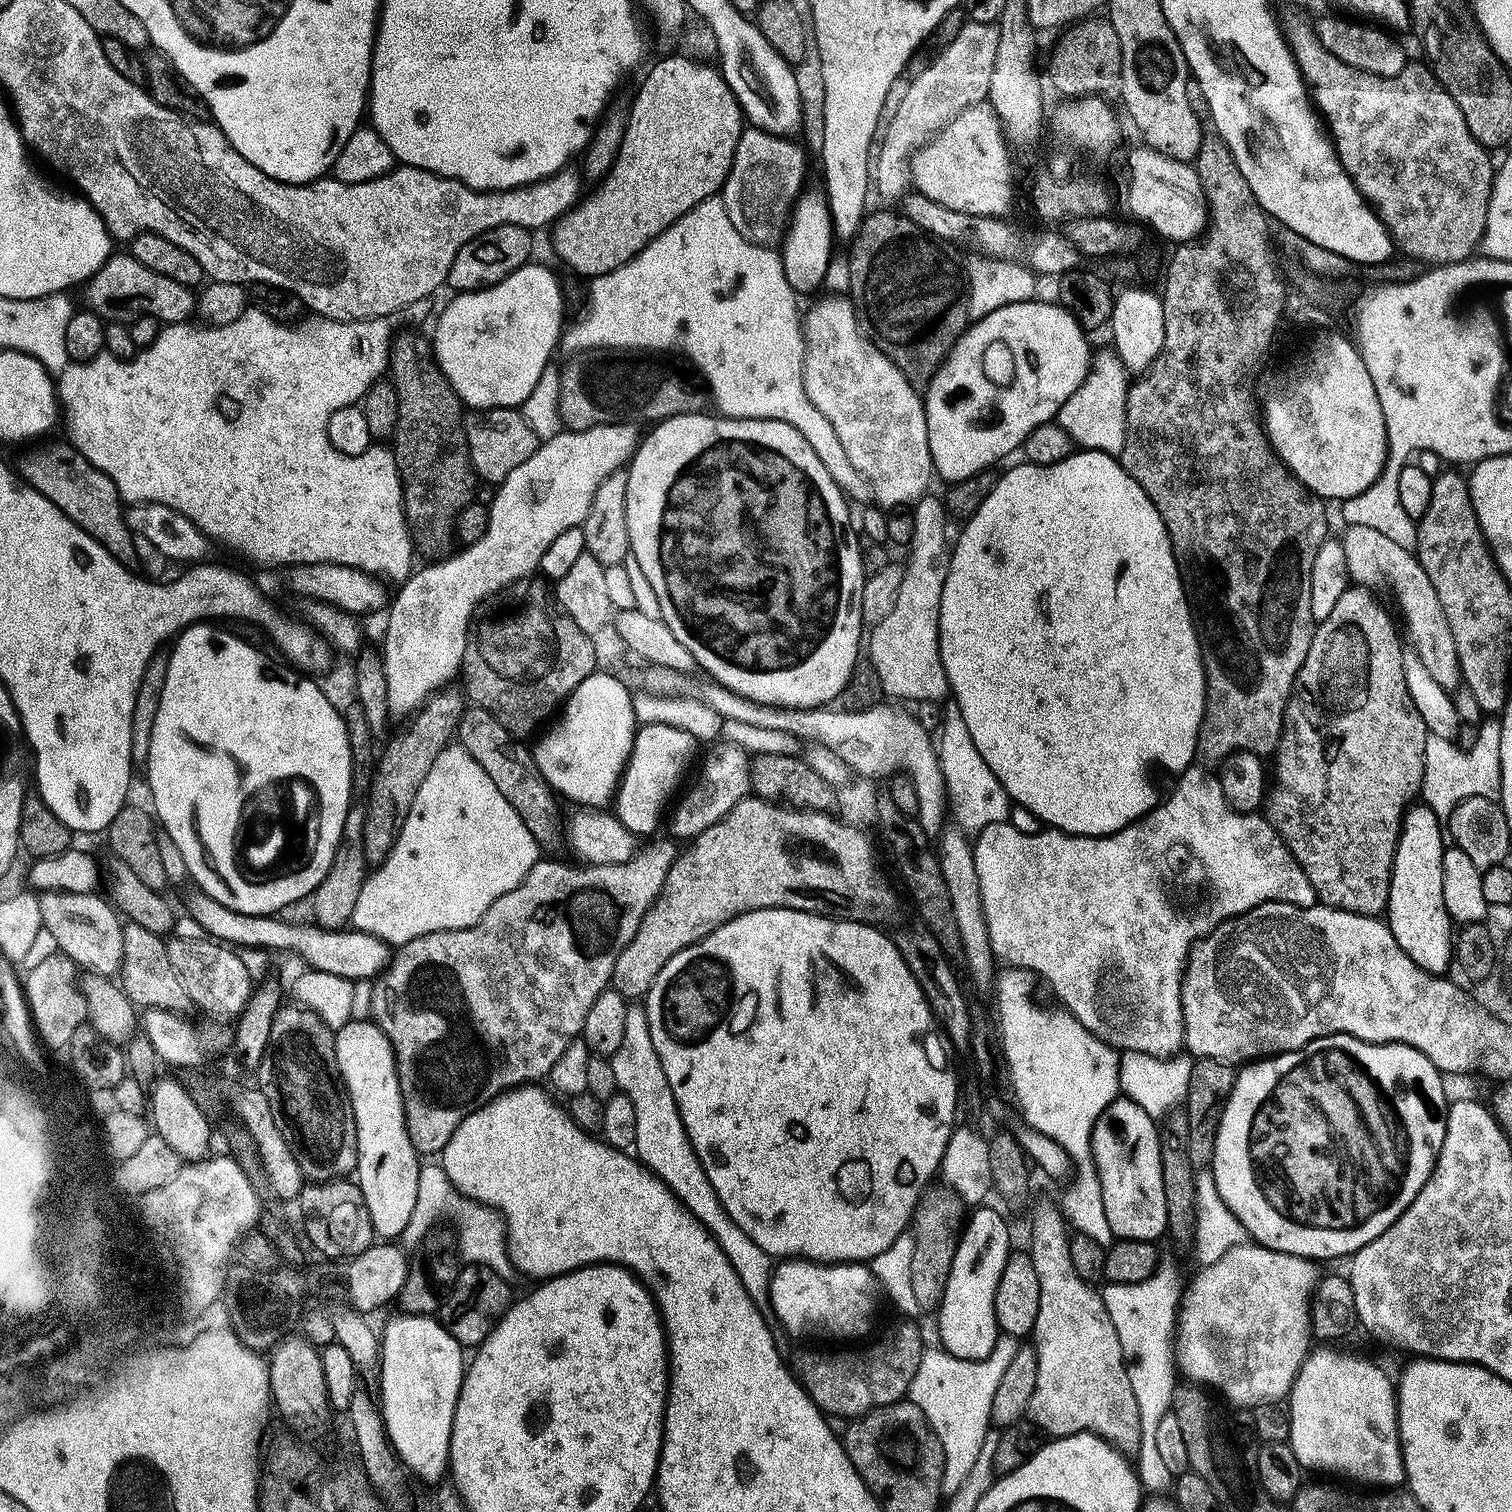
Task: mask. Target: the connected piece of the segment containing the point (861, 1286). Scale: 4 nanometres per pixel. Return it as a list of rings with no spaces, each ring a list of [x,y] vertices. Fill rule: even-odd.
[[[788,1258],[773,1267],[768,1302],[770,1312],[780,1319],[781,1326],[788,1332],[804,1332],[807,1328],[818,1328],[834,1336],[848,1338],[867,1332],[872,1318],[872,1302],[876,1292],[878,1296],[876,1278],[867,1263],[818,1264],[811,1260]]]

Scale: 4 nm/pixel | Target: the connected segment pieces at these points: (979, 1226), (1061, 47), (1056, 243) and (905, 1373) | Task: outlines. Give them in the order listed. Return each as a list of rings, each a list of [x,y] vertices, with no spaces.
[[[980,1206],[967,1217],[964,1230],[954,1254],[954,1266],[946,1282],[944,1301],[940,1303],[940,1340],[952,1358],[983,1358],[996,1344],[998,1329],[994,1314],[994,1294],[1002,1266],[1010,1251],[1008,1224],[1000,1212]]]
[[[1084,18],[1073,23],[1067,29],[1069,32],[1057,42],[1048,62],[1048,76],[1052,79],[1053,86],[1061,92],[1061,97],[1119,97],[1122,46],[1118,42],[1118,34],[1114,34],[1114,26],[1106,18],[1092,19],[1096,18]]]
[[[915,190],[907,193],[903,204],[902,214],[906,219],[922,226],[922,230],[942,238],[948,244],[959,246],[961,249],[973,248],[971,250],[973,253],[989,256],[995,260],[1012,260],[1016,264],[1032,269],[1041,277],[1059,278],[1064,272],[1081,267],[1080,251],[1059,231],[1023,232],[1018,225],[1011,224],[1011,219],[1008,218],[958,214],[958,210],[950,210],[950,206],[942,206],[934,202],[934,198],[926,198],[926,194]]]
[[[900,1324],[865,1348],[848,1348],[845,1352],[800,1352],[794,1372],[821,1412],[832,1418],[855,1418],[905,1399],[908,1387],[920,1376],[920,1366],[925,1360],[924,1336],[919,1326]]]

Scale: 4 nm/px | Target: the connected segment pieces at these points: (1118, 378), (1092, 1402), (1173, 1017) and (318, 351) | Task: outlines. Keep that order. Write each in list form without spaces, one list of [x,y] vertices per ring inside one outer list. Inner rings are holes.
[[[1115,351],[1100,352],[1091,357],[1088,376],[1066,402],[1062,402],[1054,420],[1072,440],[1073,445],[1093,452],[1118,454],[1126,442],[1126,404],[1130,373]]]
[[[1040,1204],[1033,1210],[1030,1255],[1034,1270],[1038,1270],[1040,1283],[1038,1318],[1032,1327],[1038,1354],[1038,1386],[1034,1386],[1034,1398],[1030,1398],[1028,1403],[1028,1416],[1031,1423],[1049,1437],[1092,1432],[1119,1452],[1136,1454],[1140,1451],[1140,1415],[1138,1402],[1134,1402],[1134,1390],[1130,1390],[1130,1378],[1126,1374],[1122,1342],[1118,1342],[1118,1330],[1114,1330],[1110,1314],[1106,1314],[1103,1295],[1097,1289],[1095,1292],[1089,1281],[1078,1278],[1074,1262],[1070,1262],[1069,1235],[1069,1225],[1057,1205],[1055,1208],[1052,1204]]]
[[[1193,766],[1187,768],[1185,772],[1179,773],[1176,784],[1176,789],[1169,794],[1168,797],[1163,797],[1162,802],[1157,803],[1156,807],[1146,816],[1141,816],[1139,820],[1132,824],[1127,824],[1122,830],[1118,830],[1109,836],[1072,836],[1069,832],[1058,832],[1055,830],[1040,830],[1044,832],[1019,832],[1018,829],[1012,825],[1012,822],[1005,822],[1002,824],[988,824],[975,837],[972,844],[972,852],[974,858],[974,867],[978,874],[978,886],[981,888],[982,910],[985,912],[986,928],[989,931],[990,946],[993,948],[995,959],[1001,965],[1011,966],[1014,968],[1024,968],[1027,972],[1035,974],[1041,981],[1044,980],[1052,987],[1052,992],[1061,1000],[1063,1007],[1074,1018],[1078,1018],[1078,1022],[1082,1022],[1082,1026],[1087,1032],[1092,1032],[1102,1042],[1106,1042],[1110,1047],[1124,1052],[1141,1052],[1142,1054],[1150,1054],[1151,1056],[1175,1056],[1184,1048],[1184,1019],[1182,1018],[1182,982],[1184,981],[1184,970],[1188,967],[1188,955],[1192,952],[1192,947],[1199,942],[1204,936],[1208,936],[1220,924],[1225,924],[1227,920],[1232,919],[1233,916],[1240,916],[1243,912],[1249,912],[1250,909],[1256,908],[1259,904],[1265,904],[1271,900],[1278,902],[1286,902],[1293,904],[1299,908],[1310,908],[1317,903],[1316,891],[1314,886],[1310,886],[1310,882],[1306,878],[1306,874],[1302,870],[1302,866],[1297,860],[1292,857],[1290,850],[1284,845],[1283,838],[1272,829],[1271,824],[1263,815],[1253,814],[1250,812],[1239,812],[1230,806],[1230,802],[1226,802],[1226,794],[1222,794],[1222,786],[1220,785],[1219,775],[1212,776],[1207,767]]]
[[[249,306],[239,318],[229,324],[213,324],[211,326],[199,326],[195,328],[192,322],[181,322],[178,324],[164,324],[160,329],[158,338],[154,338],[152,344],[139,349],[136,355],[130,360],[120,360],[117,356],[112,356],[107,350],[100,352],[94,359],[87,360],[81,364],[70,362],[64,369],[58,373],[58,403],[62,409],[62,424],[68,427],[67,439],[73,448],[80,452],[95,468],[102,470],[102,474],[106,474],[110,478],[110,482],[114,482],[114,486],[118,490],[121,501],[127,502],[129,505],[139,504],[161,504],[162,506],[170,506],[170,510],[178,510],[178,514],[182,514],[186,518],[190,518],[190,522],[194,522],[194,526],[198,526],[213,541],[216,540],[220,544],[225,544],[228,548],[233,548],[236,552],[241,552],[244,556],[249,556],[252,560],[257,560],[260,564],[282,564],[281,566],[289,566],[293,564],[310,564],[310,563],[334,563],[342,566],[357,568],[362,572],[367,572],[373,578],[379,578],[381,581],[396,580],[395,582],[403,582],[412,575],[414,565],[412,565],[412,556],[414,557],[414,545],[412,536],[408,532],[408,523],[404,517],[404,495],[402,494],[402,486],[400,485],[400,475],[398,474],[398,466],[396,458],[391,447],[379,448],[373,446],[367,448],[362,454],[354,454],[347,456],[338,450],[334,450],[334,446],[330,446],[330,438],[328,437],[328,423],[330,422],[330,414],[334,414],[334,410],[342,410],[351,404],[359,405],[370,390],[373,383],[379,381],[381,377],[389,371],[390,357],[392,354],[392,341],[394,339],[394,331],[392,332],[393,321],[386,316],[380,316],[376,320],[354,320],[345,322],[343,320],[325,320],[323,316],[315,314],[309,315],[309,320],[301,319],[299,322],[288,323],[283,320],[274,319],[271,314],[265,312],[259,306]]]

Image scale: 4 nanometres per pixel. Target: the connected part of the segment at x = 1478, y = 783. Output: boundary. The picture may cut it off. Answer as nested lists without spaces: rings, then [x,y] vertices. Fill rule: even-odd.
[[[1488,718],[1485,720],[1488,721],[1479,725],[1478,740],[1472,748],[1461,748],[1456,742],[1431,734],[1426,738],[1420,796],[1423,803],[1427,804],[1430,811],[1442,822],[1448,821],[1454,806],[1458,806],[1458,802],[1462,802],[1466,798],[1477,796],[1496,800],[1500,795],[1502,730],[1499,719]]]

